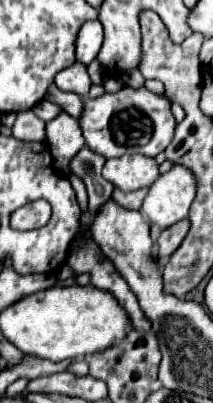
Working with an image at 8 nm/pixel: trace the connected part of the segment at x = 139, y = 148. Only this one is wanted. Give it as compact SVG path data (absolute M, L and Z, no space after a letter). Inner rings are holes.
M123 87L117 93L105 93L97 99L89 99L85 103L83 115L81 115L81 129L85 137L85 145L103 155L105 159L117 159L121 155L147 155L157 157L169 141L173 139L175 131L175 119L171 115L171 103L167 97L153 95L145 87L131 89Z

